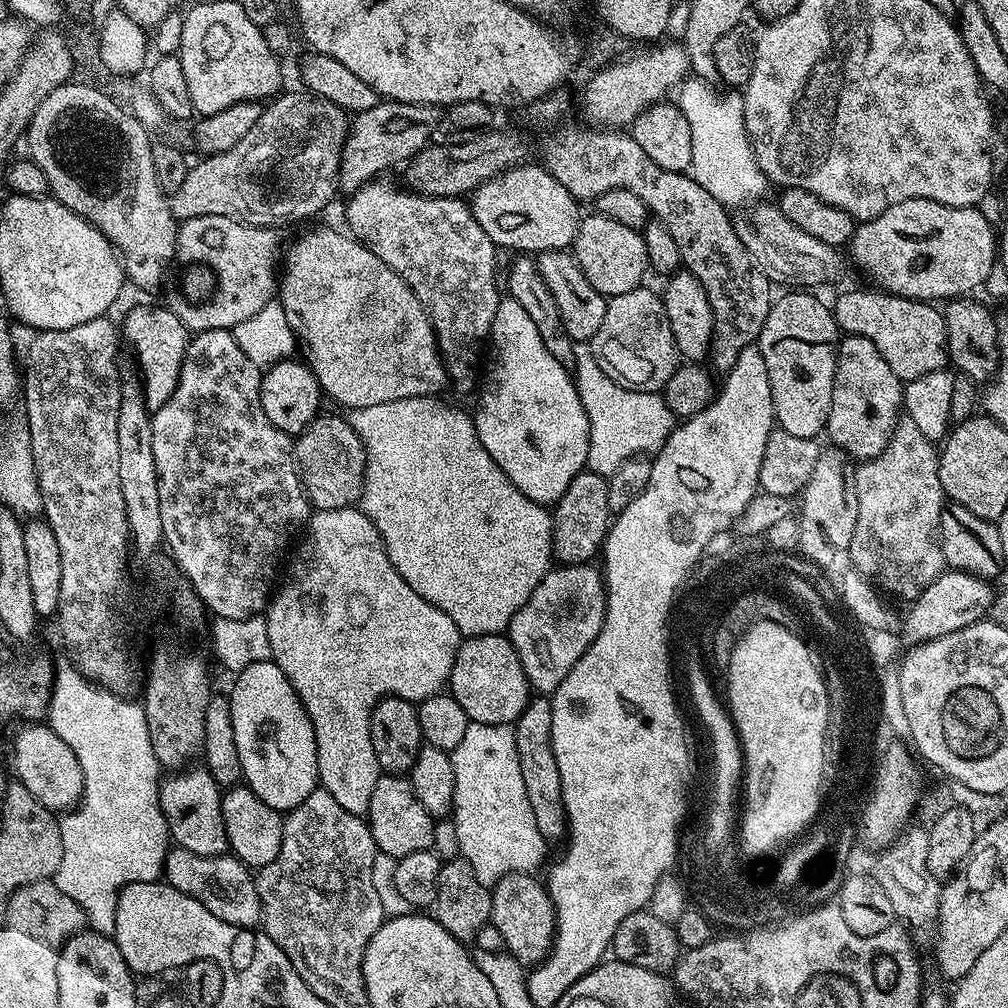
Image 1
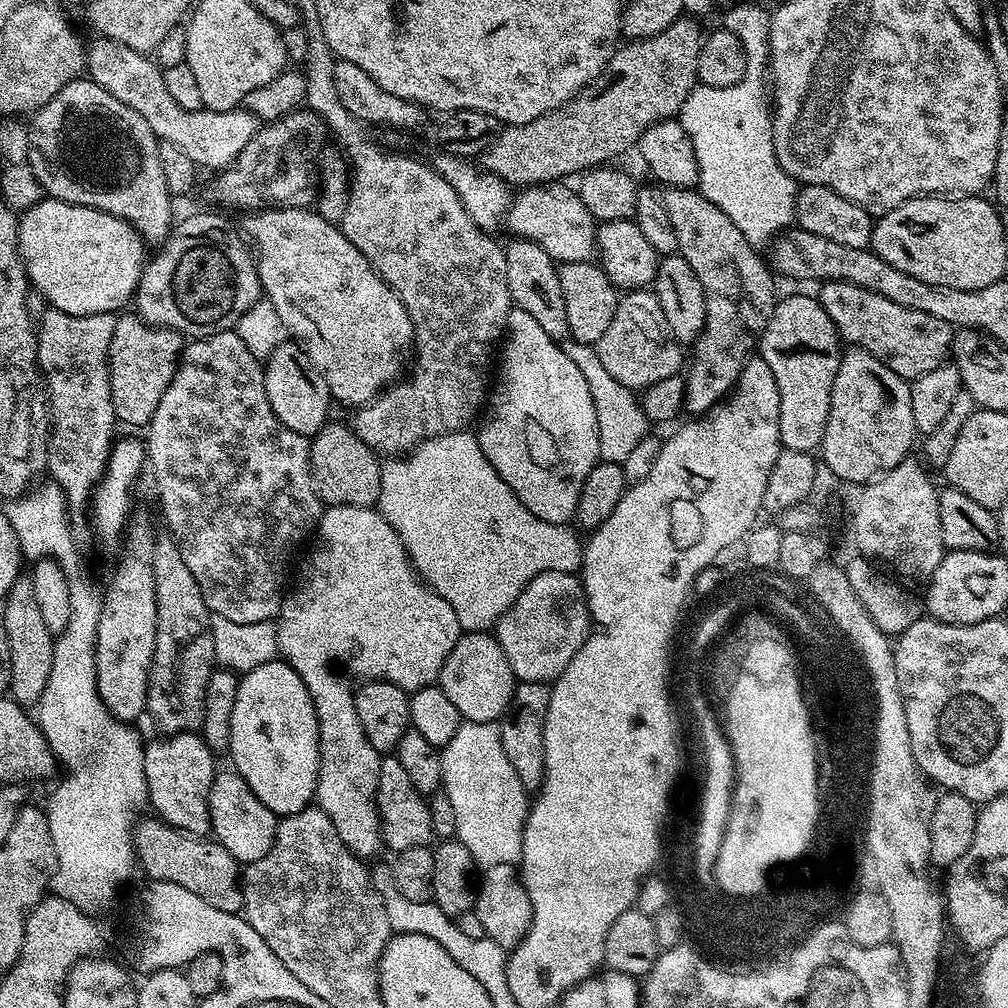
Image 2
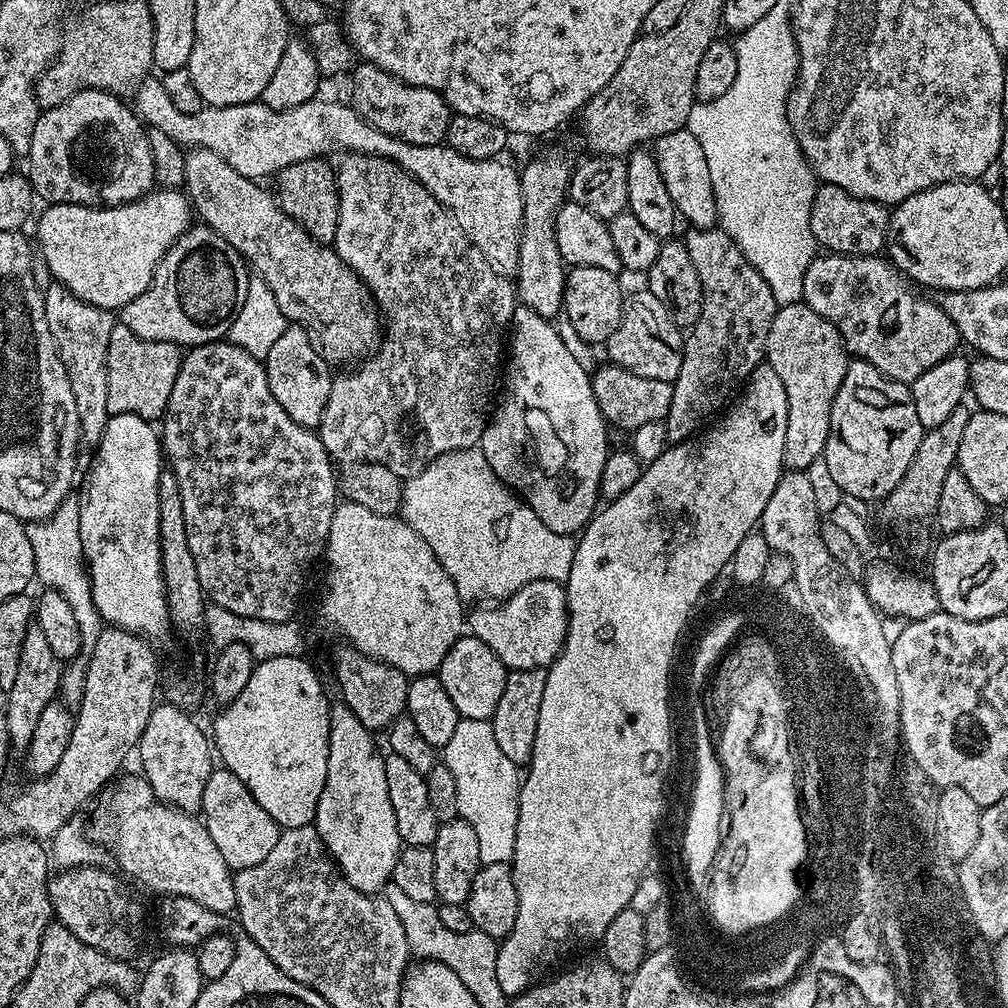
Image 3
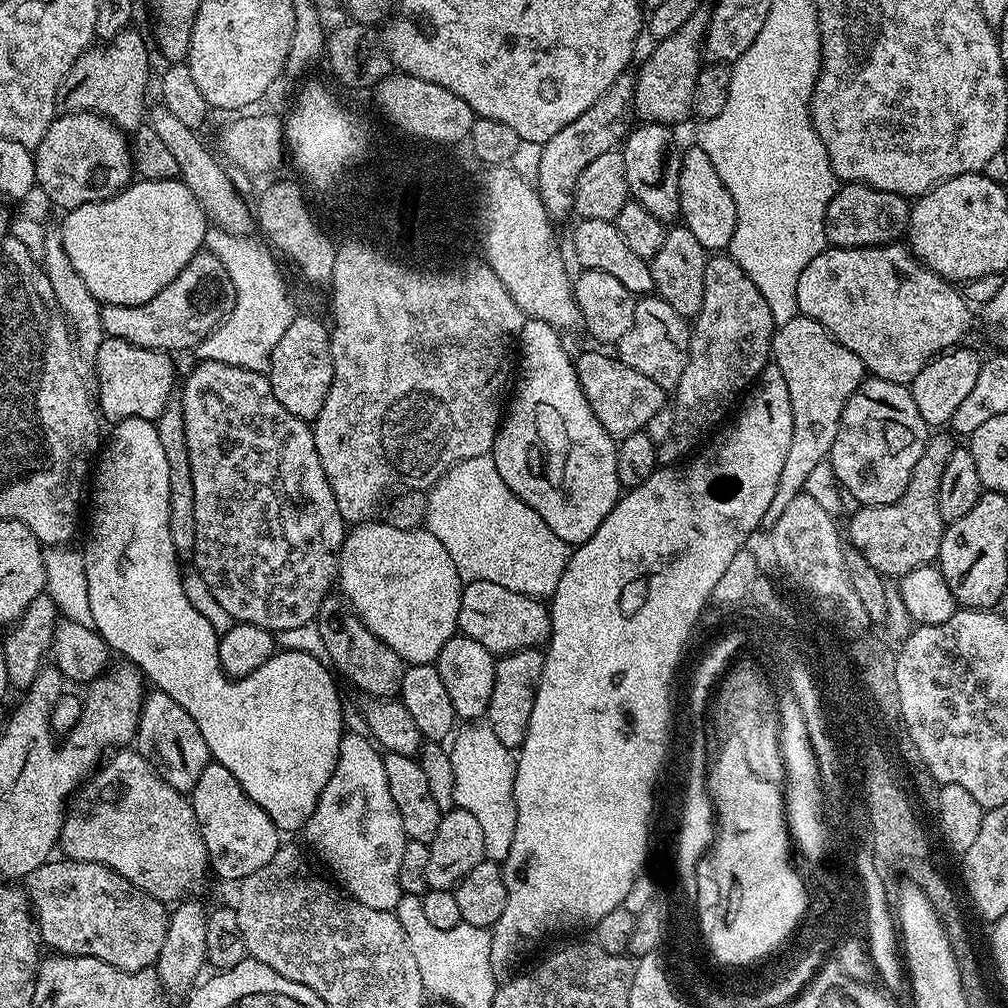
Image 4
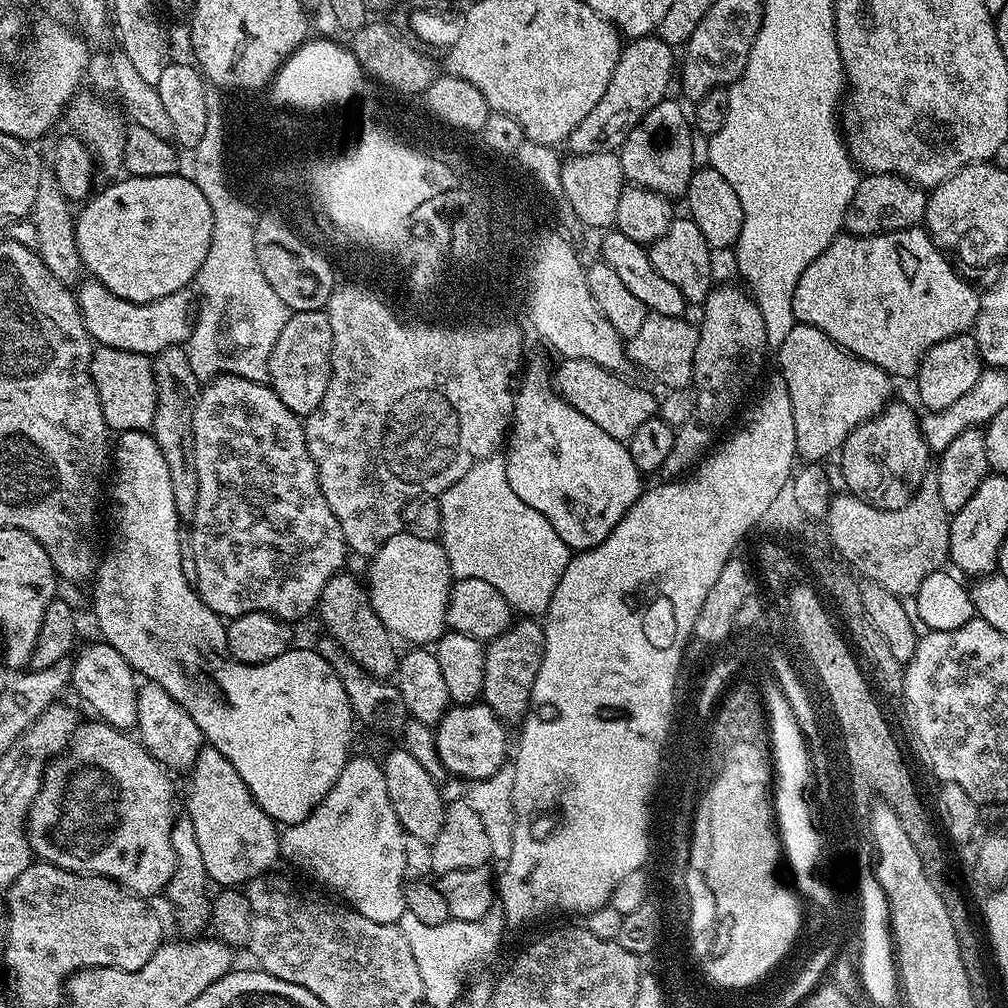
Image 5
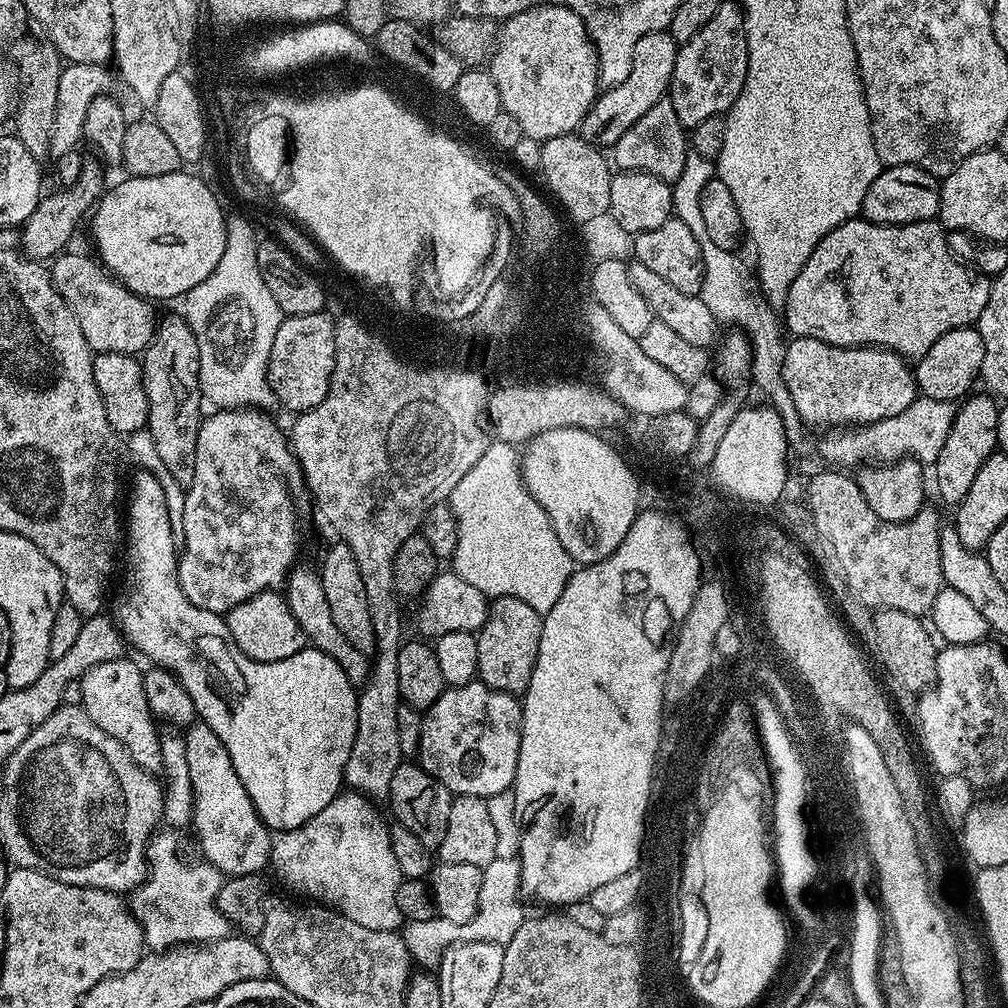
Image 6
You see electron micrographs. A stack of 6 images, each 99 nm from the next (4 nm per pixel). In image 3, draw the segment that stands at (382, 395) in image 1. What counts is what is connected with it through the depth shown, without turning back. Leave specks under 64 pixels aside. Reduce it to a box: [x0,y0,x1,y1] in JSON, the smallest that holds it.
[183,148,382,366]

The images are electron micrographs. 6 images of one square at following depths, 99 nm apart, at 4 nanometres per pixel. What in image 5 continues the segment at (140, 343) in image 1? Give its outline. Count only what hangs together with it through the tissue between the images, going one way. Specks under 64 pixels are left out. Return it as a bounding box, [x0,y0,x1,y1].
[90,346,156,433]

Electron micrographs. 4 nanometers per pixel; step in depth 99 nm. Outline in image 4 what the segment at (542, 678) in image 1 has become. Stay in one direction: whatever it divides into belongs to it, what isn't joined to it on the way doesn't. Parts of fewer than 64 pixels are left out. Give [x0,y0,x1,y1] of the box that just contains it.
[456,580,552,654]

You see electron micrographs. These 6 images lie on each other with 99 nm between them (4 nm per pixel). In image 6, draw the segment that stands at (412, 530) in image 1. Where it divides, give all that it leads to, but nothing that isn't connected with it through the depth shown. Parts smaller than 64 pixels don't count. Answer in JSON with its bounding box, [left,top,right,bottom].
[450,443,574,614]

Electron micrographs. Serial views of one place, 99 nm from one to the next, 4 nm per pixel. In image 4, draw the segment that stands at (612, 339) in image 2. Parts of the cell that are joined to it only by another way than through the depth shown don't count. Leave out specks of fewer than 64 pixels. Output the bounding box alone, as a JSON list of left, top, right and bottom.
[614,294,689,390]

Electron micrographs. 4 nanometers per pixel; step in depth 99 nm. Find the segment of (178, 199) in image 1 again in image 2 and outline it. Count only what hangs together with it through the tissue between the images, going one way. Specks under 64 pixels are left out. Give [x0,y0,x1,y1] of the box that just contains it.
[212,112,326,214]

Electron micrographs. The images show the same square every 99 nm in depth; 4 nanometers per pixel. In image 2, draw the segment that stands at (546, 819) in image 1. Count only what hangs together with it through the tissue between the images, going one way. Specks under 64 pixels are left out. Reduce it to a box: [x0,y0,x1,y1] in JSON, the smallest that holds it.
[498,681,551,794]

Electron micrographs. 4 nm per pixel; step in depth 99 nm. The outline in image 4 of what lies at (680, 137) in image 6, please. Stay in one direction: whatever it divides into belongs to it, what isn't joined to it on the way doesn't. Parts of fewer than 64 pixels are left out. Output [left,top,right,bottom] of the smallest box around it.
[622,122,681,226]

